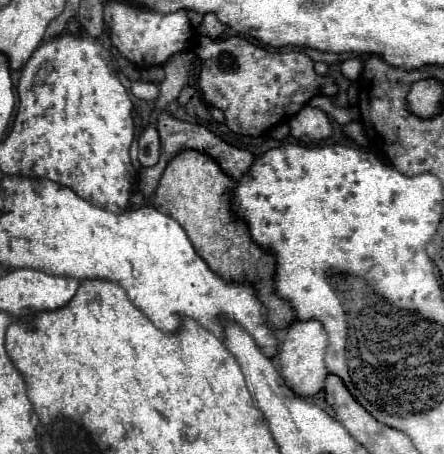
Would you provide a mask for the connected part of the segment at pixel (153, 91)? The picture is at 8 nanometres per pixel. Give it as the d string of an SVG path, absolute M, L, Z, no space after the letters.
M133 82L130 90L136 98L146 101L155 101L159 95L159 88L148 82Z

